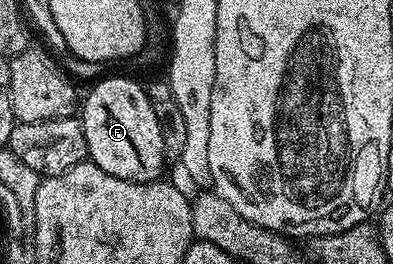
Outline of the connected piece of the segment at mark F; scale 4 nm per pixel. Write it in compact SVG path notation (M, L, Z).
M102 78L80 102L80 121L84 128L89 161L120 180L157 182L163 177L168 151L162 123L156 120L146 87L130 78Z

